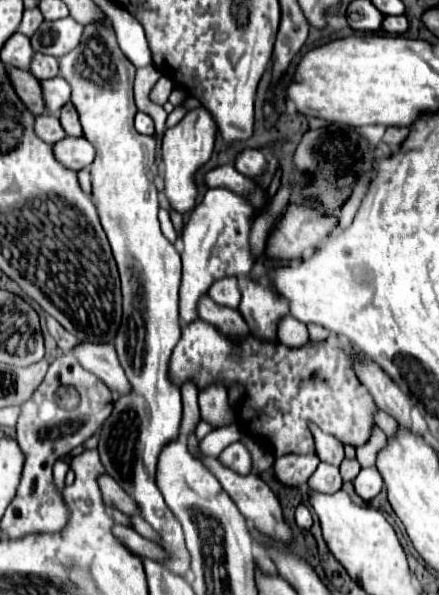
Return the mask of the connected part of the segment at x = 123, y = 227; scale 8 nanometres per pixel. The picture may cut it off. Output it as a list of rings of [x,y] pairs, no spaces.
[[[109,19],[85,25],[81,43],[59,59],[59,75],[71,83],[71,101],[79,111],[83,137],[97,149],[97,157],[89,167],[93,201],[111,243],[123,289],[123,323],[115,337],[115,347],[131,391],[113,403],[113,413],[101,427],[99,457],[105,471],[121,483],[123,491],[135,501],[139,515],[159,535],[157,545],[167,555],[161,565],[185,577],[191,569],[191,555],[185,547],[183,529],[155,483],[159,455],[165,445],[179,439],[183,421],[181,389],[169,371],[173,349],[181,339],[177,311],[181,257],[159,229],[157,187],[153,185],[155,175],[151,169],[155,163],[155,139],[137,133],[133,127],[137,113],[133,101],[135,67],[121,53]]]

